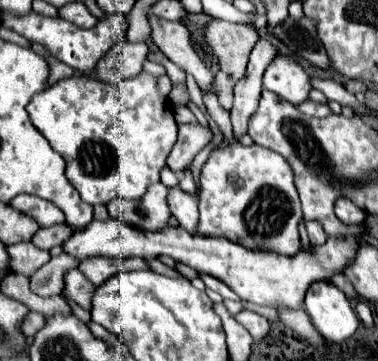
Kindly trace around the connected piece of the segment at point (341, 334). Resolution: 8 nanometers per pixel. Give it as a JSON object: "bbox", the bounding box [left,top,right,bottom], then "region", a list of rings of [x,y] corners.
{"bbox":[305,280,359,342],"region":[[[325,280],[311,284],[305,296],[305,310],[317,332],[331,342],[347,340],[359,326],[351,302],[337,286]]]}

